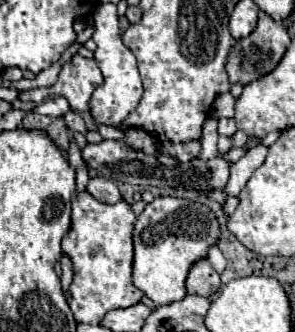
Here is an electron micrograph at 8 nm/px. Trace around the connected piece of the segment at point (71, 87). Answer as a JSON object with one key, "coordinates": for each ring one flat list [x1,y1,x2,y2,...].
{"coordinates":[[73,56,69,64,63,66,57,82,47,88,49,94,57,94,69,100,71,110,89,112,89,100,95,86,103,84,101,70,95,60,85,60,83,56]]}

